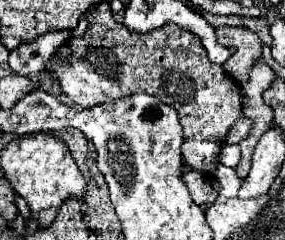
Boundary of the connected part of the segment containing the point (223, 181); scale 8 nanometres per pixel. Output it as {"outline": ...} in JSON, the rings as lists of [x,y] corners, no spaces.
{"outline":[[[218,164],[218,168],[210,174],[210,182],[214,190],[222,196],[238,196],[240,190],[240,178],[236,176],[236,170],[226,168],[224,164]]]}

